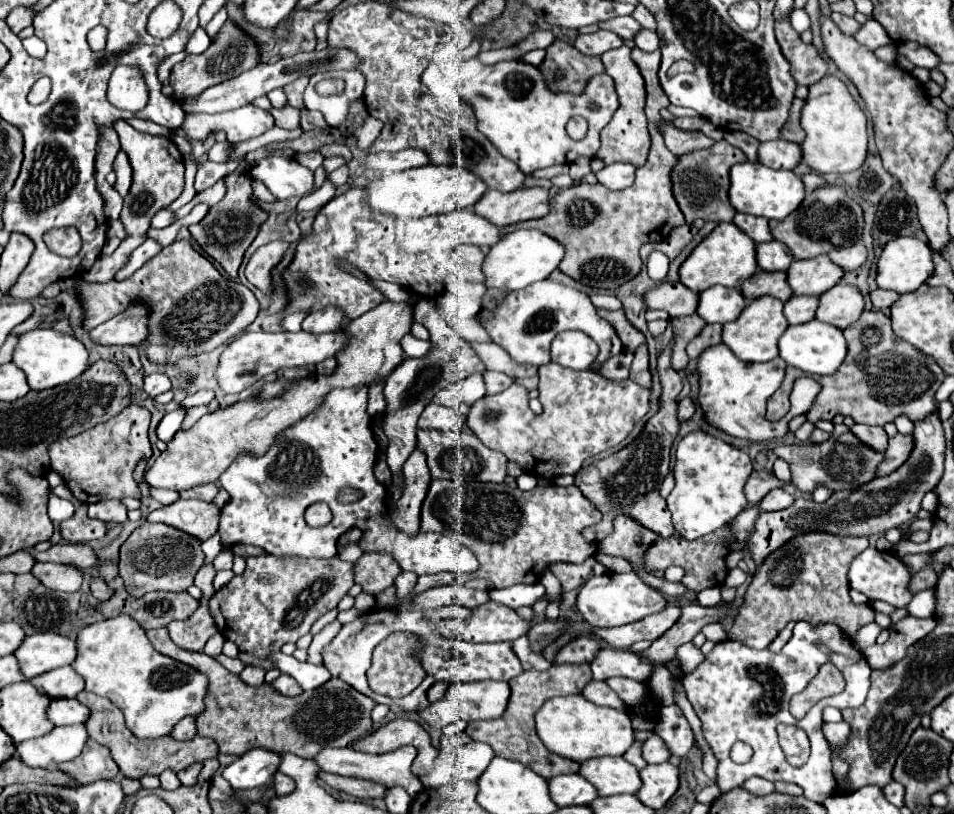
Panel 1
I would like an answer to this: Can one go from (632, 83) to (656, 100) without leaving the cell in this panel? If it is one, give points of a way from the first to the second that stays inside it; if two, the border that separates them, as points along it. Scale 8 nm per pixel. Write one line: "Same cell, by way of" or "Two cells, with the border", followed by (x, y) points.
Two cells, with the border (632, 50), (631, 57), (637, 64), (637, 67), (639, 67), (645, 82), (646, 106), (644, 106), (644, 110), (652, 139), (649, 154)

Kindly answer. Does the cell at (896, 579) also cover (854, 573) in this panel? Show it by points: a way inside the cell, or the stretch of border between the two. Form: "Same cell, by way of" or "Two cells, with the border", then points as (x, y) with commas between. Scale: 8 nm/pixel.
Same cell, by way of (875, 571)

